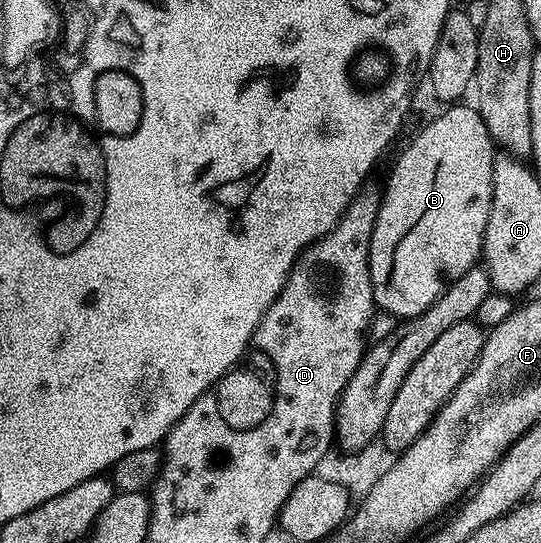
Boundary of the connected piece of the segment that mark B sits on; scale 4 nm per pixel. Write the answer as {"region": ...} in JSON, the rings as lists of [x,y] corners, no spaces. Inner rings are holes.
{"region":[[[467,102],[447,106],[415,137],[391,168],[387,189],[382,189],[379,212],[371,231],[369,274],[378,311],[406,322],[419,316],[449,285],[480,263],[485,226],[489,226],[489,206],[493,202],[493,162],[497,145],[491,139],[479,110]]]}

